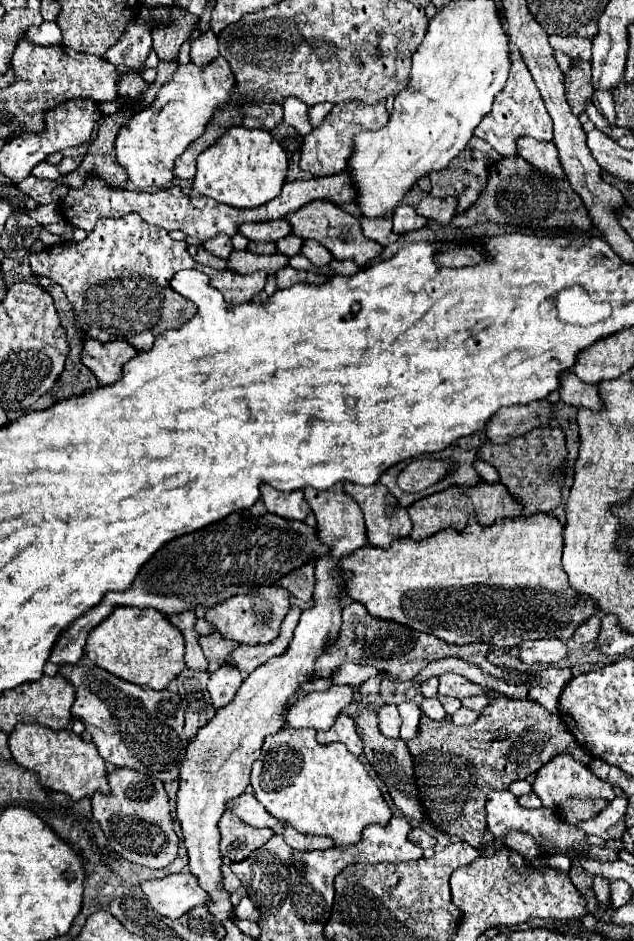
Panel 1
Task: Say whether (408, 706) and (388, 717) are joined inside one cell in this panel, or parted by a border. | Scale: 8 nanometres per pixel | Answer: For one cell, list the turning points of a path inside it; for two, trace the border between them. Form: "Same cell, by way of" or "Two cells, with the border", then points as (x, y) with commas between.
Two cells, with the border (396, 705), (399, 715), (402, 719), (400, 738)

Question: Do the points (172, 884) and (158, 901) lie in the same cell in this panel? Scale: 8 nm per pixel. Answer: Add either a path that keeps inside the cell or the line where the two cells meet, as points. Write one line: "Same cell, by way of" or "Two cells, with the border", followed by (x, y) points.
Same cell, by way of (165, 893)

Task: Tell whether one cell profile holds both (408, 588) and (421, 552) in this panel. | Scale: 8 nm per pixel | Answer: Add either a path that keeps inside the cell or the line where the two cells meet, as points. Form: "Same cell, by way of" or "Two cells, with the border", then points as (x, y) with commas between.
Same cell, by way of (425, 559)

